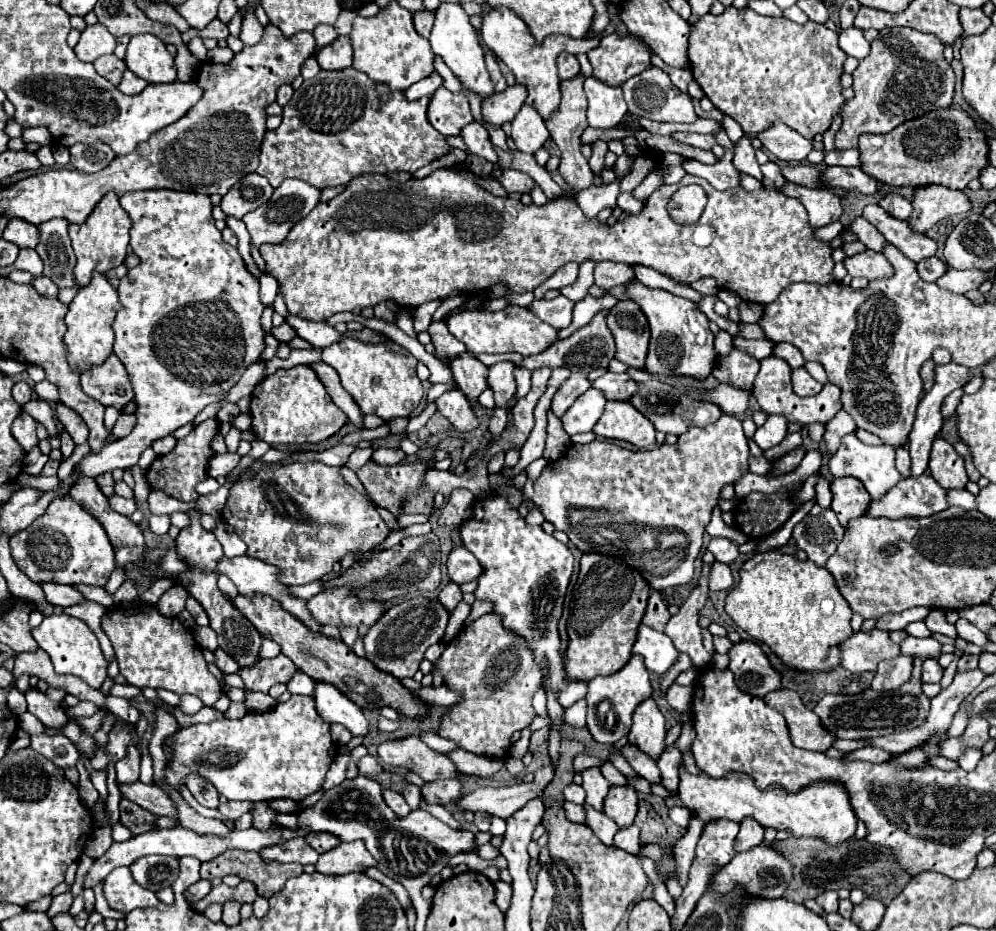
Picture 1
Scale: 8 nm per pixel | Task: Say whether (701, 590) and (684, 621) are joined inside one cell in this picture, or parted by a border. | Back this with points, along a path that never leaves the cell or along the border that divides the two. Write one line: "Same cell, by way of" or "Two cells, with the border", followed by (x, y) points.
Same cell, by way of (691, 606)

